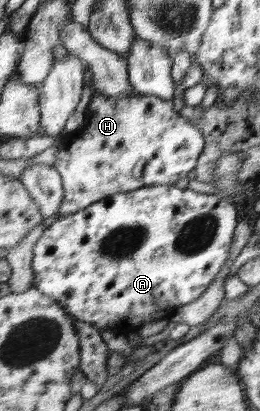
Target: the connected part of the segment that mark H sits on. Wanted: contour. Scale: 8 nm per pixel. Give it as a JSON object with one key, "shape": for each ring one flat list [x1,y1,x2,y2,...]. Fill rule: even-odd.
{"shape":[[92,89,93,95,91,99,91,105,87,108,87,116,84,119,84,124,79,128,67,145,63,145,59,148,56,160,52,165,62,177,62,188,64,191,64,198,58,209,59,216,57,220,71,215,75,212,80,212,82,209,88,208,89,205,95,204,96,201,103,199,104,197,115,196,117,193,127,193,135,191,139,188,149,187,150,185,173,185,177,181,187,177,187,172,196,168,199,163,200,156,203,155,204,144,206,139,202,131,192,122,185,119,181,113,177,113,176,109,173,109,172,100,165,100,157,97,156,95,145,95,144,93,136,93,136,95,126,95,125,97,105,97,104,95,97,95]]}

